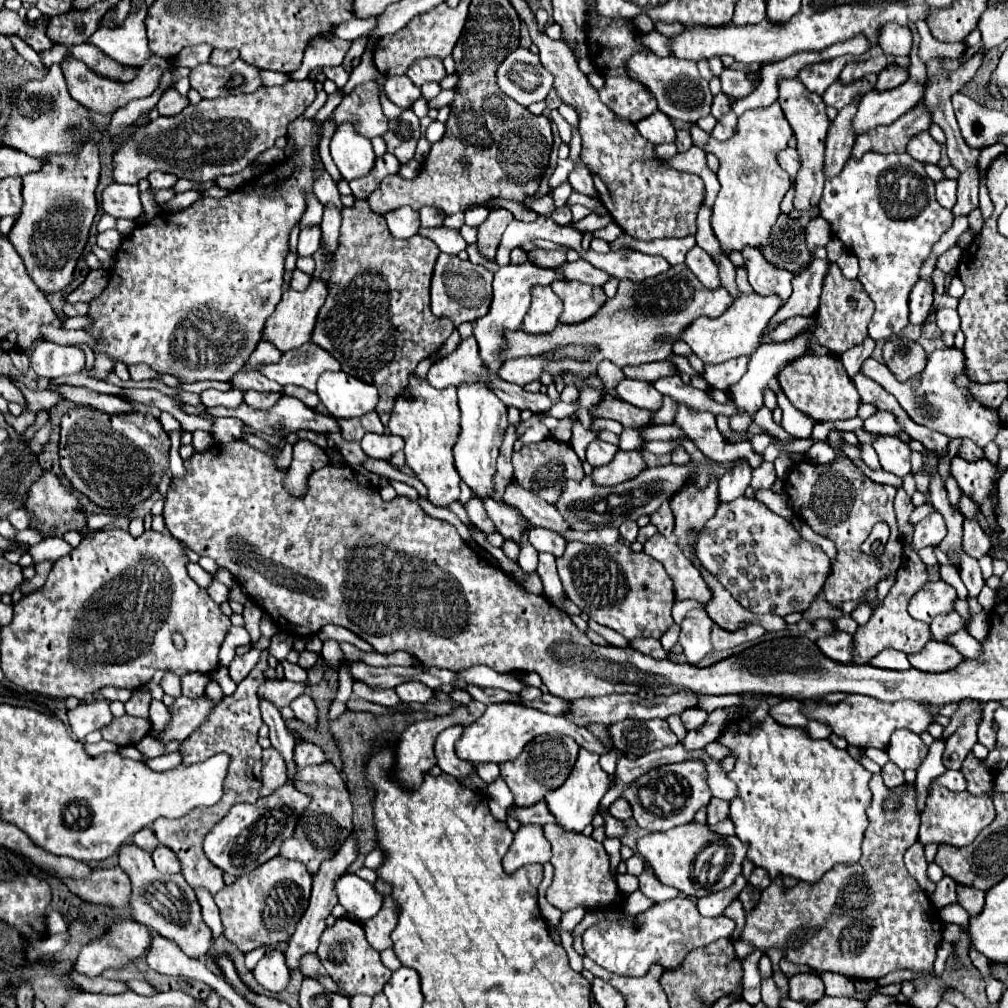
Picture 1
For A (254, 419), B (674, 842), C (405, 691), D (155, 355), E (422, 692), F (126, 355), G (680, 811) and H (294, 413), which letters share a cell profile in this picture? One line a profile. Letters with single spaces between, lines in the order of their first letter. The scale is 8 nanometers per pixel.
A H
B
C E
D F
G

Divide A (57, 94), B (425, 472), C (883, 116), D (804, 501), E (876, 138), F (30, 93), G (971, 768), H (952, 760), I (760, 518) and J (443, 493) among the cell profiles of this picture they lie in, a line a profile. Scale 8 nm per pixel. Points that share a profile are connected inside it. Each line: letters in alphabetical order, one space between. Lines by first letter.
A F
B J
C
D
E
G
H
I

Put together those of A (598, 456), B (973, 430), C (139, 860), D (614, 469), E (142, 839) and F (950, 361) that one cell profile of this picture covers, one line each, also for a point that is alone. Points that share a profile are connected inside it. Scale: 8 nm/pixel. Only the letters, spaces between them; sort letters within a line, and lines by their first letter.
A
B F
C
D
E

